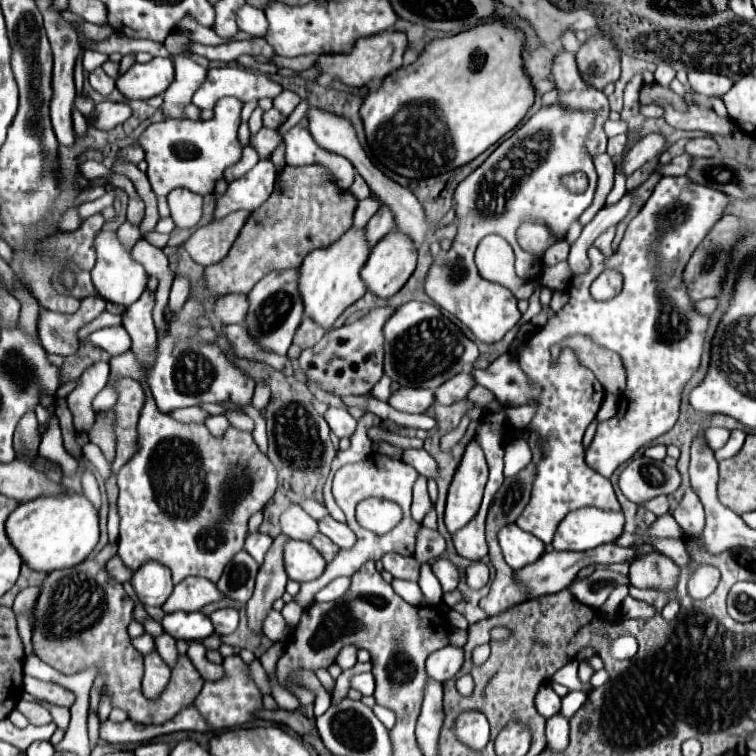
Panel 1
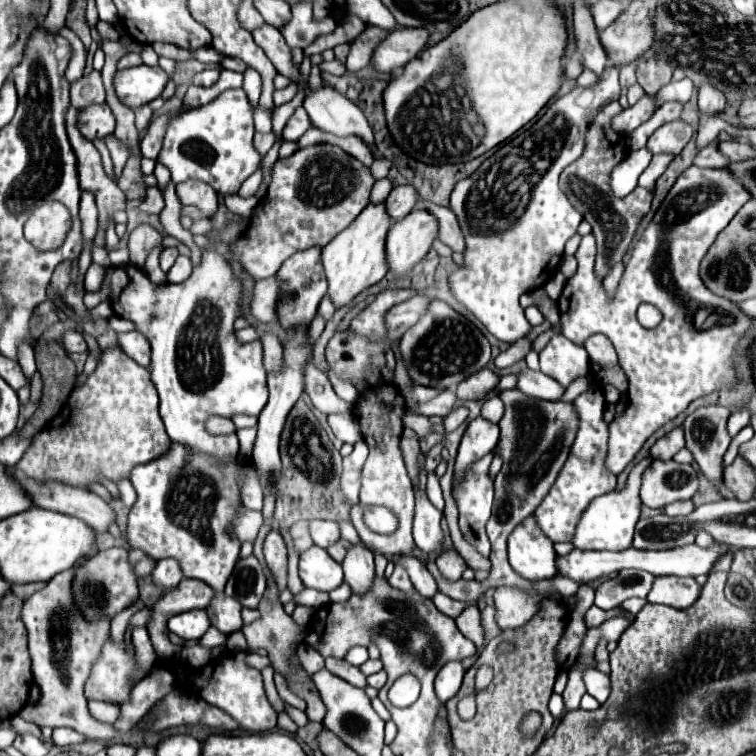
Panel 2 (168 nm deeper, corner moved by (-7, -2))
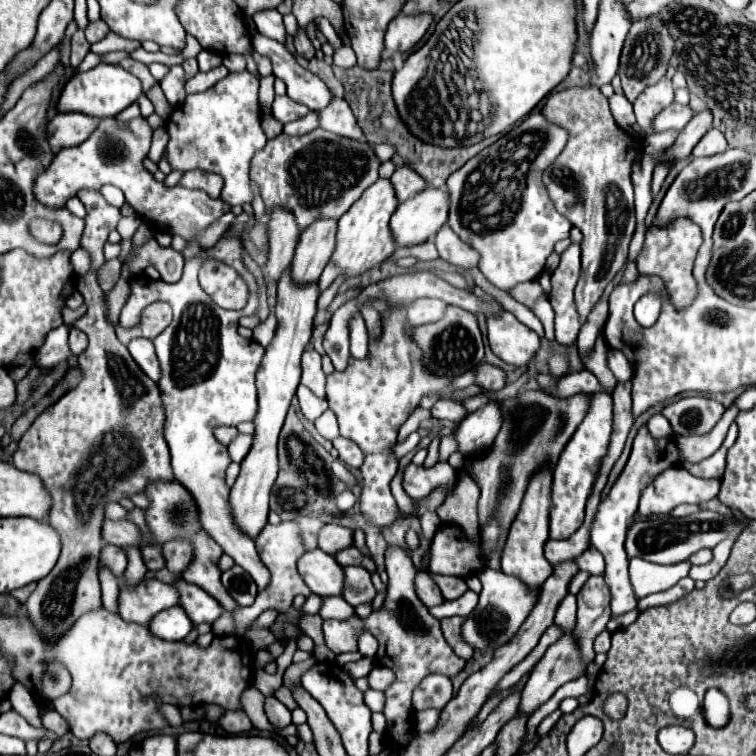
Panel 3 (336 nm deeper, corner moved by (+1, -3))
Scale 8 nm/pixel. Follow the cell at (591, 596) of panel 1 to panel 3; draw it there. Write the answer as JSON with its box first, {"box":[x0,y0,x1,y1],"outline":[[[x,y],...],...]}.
{"box":[630,558,690,598],"outline":[[[630,558],[630,580],[636,596],[644,598],[646,594],[674,586],[680,578],[688,576],[690,566],[690,560],[672,566],[658,566],[640,558]]]}

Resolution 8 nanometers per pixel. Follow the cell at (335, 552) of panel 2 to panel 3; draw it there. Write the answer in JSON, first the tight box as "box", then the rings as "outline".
{"box":[334,546,376,574],"outline":[[[350,546],[350,548],[346,548],[346,550],[342,550],[342,552],[338,552],[336,556],[334,556],[342,566],[350,566],[350,564],[358,564],[358,566],[362,566],[362,568],[366,568],[370,574],[376,570],[376,566],[374,566],[374,562],[372,562],[372,558],[368,558],[368,556],[364,556],[358,548],[354,548],[354,546]]]}

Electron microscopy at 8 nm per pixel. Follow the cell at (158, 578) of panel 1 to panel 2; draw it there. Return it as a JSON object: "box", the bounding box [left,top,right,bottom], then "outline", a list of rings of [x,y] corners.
{"box":[150,559,182,591],"outline":[[[162,559],[156,563],[156,567],[150,573],[152,583],[158,585],[162,591],[170,591],[174,589],[180,581],[182,581],[182,571],[176,559]]]}

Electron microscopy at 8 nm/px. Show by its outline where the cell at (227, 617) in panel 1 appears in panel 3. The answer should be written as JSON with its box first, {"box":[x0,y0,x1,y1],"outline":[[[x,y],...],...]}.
{"box":[174,578,222,626],"outline":[[[178,578],[174,584],[178,584],[178,594],[182,596],[180,608],[184,608],[184,612],[190,616],[190,620],[196,626],[202,622],[212,624],[222,614],[222,606],[212,596],[208,596],[208,592],[204,592],[202,588],[188,584],[182,578]]]}

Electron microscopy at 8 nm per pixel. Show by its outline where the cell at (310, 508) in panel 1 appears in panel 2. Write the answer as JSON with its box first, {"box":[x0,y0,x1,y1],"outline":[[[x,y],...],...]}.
{"box":[338,521,360,543],"outline":[[[338,521],[338,525],[340,525],[340,535],[342,535],[342,539],[346,539],[346,541],[350,541],[350,543],[360,543],[358,533],[356,533],[356,529],[354,529],[354,525],[352,525],[350,521]]]}

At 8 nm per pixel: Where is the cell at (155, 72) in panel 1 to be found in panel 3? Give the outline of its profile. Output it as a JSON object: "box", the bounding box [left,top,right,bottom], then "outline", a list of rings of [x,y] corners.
{"box":[56,64,142,118],"outline":[[[98,64],[92,70],[86,72],[76,72],[70,76],[70,80],[64,84],[56,110],[58,112],[82,112],[86,116],[94,118],[106,118],[106,116],[116,116],[120,114],[126,106],[130,106],[138,96],[142,94],[140,80],[126,72],[122,66],[114,64]]]}

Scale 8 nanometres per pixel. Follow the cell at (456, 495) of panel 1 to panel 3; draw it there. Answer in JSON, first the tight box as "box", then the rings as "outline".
{"box":[454,400,502,456],"outline":[[[490,400],[486,408],[468,414],[454,432],[460,452],[464,456],[472,456],[478,450],[492,446],[496,434],[500,432],[500,426],[502,426],[502,408],[498,408],[496,400]]]}

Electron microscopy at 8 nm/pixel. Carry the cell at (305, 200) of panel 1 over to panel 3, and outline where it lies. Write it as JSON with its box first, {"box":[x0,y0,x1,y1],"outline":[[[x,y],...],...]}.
{"box":[250,128,380,254],"outline":[[[316,128],[304,136],[280,134],[268,140],[266,146],[254,152],[250,160],[250,178],[258,184],[260,196],[266,204],[266,214],[256,222],[250,232],[252,242],[268,254],[268,214],[270,208],[280,204],[296,214],[300,230],[308,228],[318,218],[340,218],[348,208],[362,196],[362,192],[378,180],[380,160],[374,148],[362,140],[350,140],[344,136],[334,136],[324,128]]]}

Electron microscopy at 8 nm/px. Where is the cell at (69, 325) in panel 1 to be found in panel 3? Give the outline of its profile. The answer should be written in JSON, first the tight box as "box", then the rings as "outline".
{"box":[70,328,88,356],"outline":[[[70,328],[70,350],[78,356],[88,346],[88,336],[76,328]]]}

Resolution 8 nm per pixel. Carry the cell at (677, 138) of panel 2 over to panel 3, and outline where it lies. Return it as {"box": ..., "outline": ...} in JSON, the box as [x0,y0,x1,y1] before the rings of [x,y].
{"box":[654,102,694,132],"outline":[[[672,102],[666,110],[662,110],[656,120],[654,120],[654,130],[656,132],[664,132],[664,130],[670,130],[670,128],[676,128],[676,130],[682,130],[690,118],[694,116],[690,104],[678,104],[678,102]]]}

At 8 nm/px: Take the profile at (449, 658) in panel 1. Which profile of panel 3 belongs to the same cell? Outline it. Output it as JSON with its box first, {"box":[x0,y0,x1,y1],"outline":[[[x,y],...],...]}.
{"box":[412,674,452,710],"outline":[[[430,674],[418,684],[412,696],[414,710],[426,710],[426,708],[444,708],[446,702],[452,698],[452,682],[448,676],[442,674]]]}

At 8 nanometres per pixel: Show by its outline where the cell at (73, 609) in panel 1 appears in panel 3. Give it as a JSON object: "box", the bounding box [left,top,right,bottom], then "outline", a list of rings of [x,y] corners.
{"box":[100,546,128,578],"outline":[[[104,546],[102,552],[100,552],[100,564],[108,566],[112,570],[112,574],[116,578],[120,578],[126,570],[126,564],[128,564],[128,558],[126,558],[126,552],[124,548],[118,548],[118,546]]]}

